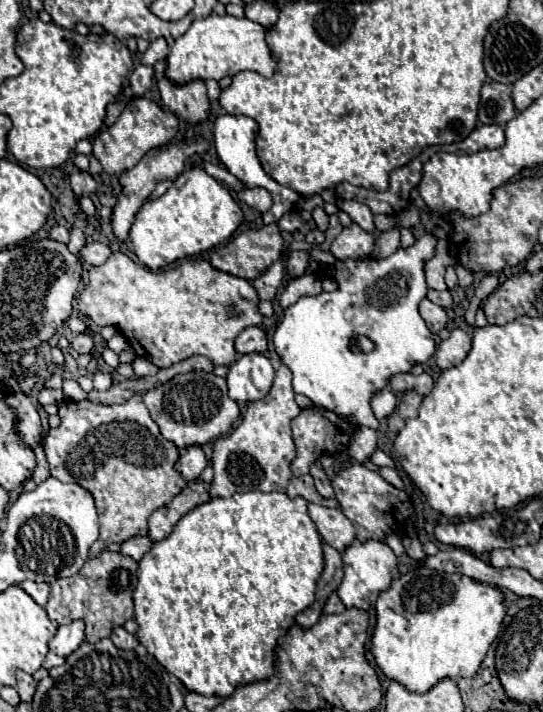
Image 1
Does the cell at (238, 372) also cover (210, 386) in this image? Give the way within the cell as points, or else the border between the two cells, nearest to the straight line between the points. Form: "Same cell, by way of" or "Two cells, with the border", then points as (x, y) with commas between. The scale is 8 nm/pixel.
Two cells, with the border (226, 379), (226, 384), (228, 387), (228, 396), (241, 406)

